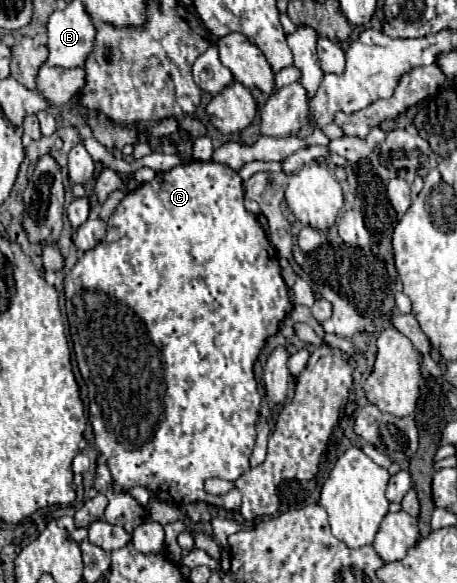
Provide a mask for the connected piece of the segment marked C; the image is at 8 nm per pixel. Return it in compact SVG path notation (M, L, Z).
M188 161L168 173L156 175L156 179L150 183L142 183L136 191L128 193L114 209L112 217L108 219L108 233L104 241L100 241L100 245L96 245L94 249L84 251L74 269L66 275L64 295L76 361L82 379L88 385L88 415L96 437L96 449L106 457L106 463L114 477L114 487L130 489L134 485L144 485L154 495L160 495L160 501L168 501L174 505L180 505L180 501L206 501L226 511L238 511L242 497L236 487L224 495L210 495L204 489L204 481L210 477L236 481L250 469L248 459L254 449L256 419L262 399L257 382L254 381L252 367L266 339L278 331L282 319L288 313L288 307L292 307L288 299L288 287L280 275L278 253L268 241L256 215L244 207L244 189L240 175L226 165L216 165L214 161Z

